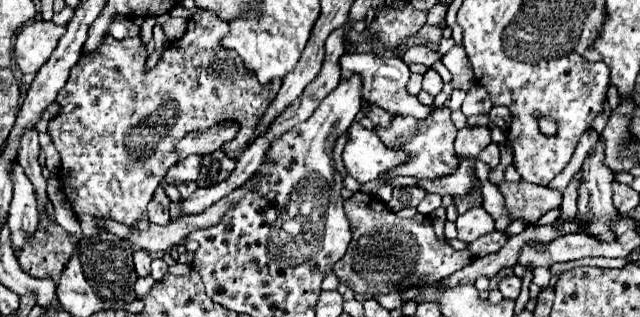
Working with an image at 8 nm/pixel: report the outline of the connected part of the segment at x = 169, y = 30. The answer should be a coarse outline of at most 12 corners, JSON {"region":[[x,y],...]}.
{"region":[[169,18],[163,24],[167,40],[177,40],[187,30],[187,18]]}

